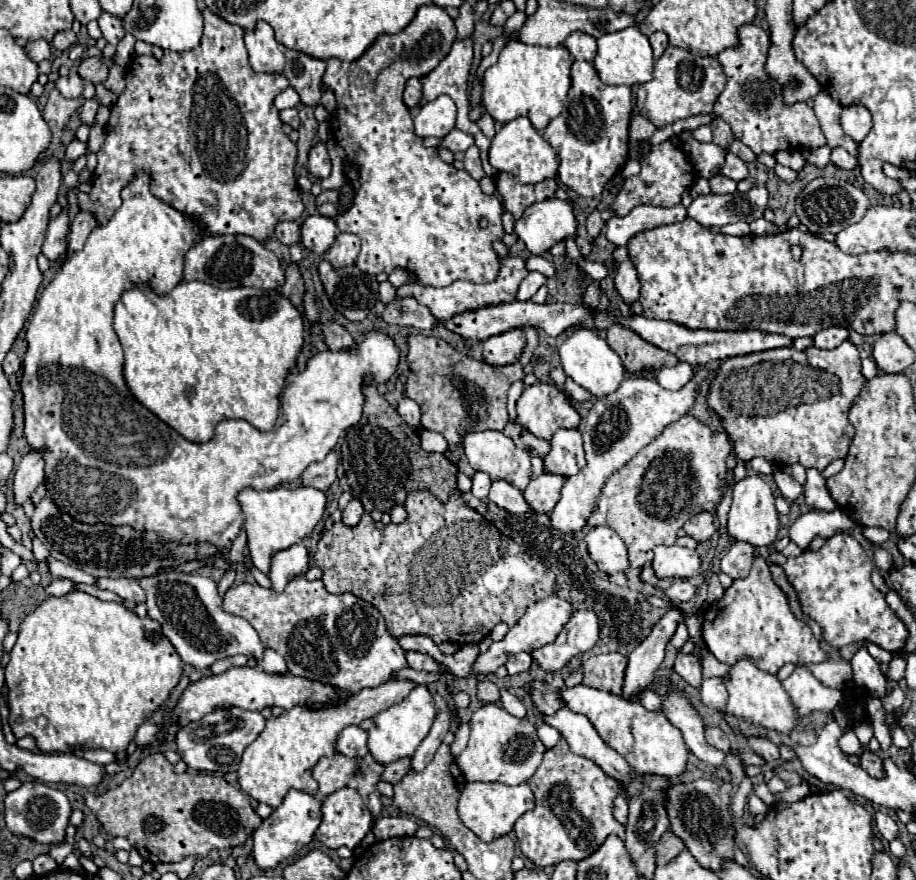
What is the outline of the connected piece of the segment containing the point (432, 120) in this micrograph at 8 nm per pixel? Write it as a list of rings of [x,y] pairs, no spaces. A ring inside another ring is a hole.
[[[439,95],[431,103],[425,103],[421,109],[415,111],[415,133],[419,137],[443,137],[455,127],[455,115],[457,107],[453,99],[447,95]]]

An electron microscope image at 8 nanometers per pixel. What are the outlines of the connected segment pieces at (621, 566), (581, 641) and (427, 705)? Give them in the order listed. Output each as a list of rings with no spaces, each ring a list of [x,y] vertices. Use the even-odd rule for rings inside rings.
[[[595,527],[587,531],[585,543],[589,549],[591,559],[597,563],[597,567],[609,575],[627,571],[627,547],[623,539],[617,535],[611,527]]]
[[[575,611],[557,641],[533,651],[533,659],[545,671],[563,669],[571,657],[589,651],[599,641],[601,623],[595,611]]]
[[[427,685],[413,687],[413,691],[401,703],[395,703],[389,709],[385,709],[373,717],[373,727],[369,729],[369,751],[371,751],[371,755],[383,765],[397,761],[401,757],[413,755],[417,745],[429,733],[431,723],[435,719],[435,713],[437,713],[437,707],[433,701],[433,693],[427,689]]]

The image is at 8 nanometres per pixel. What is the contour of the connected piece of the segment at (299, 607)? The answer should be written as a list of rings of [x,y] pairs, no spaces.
[[[303,577],[291,579],[283,593],[275,593],[273,589],[263,589],[257,583],[241,583],[233,585],[223,597],[223,611],[247,619],[253,629],[259,633],[261,643],[267,649],[277,651],[291,675],[303,679],[315,679],[319,683],[327,683],[331,687],[339,687],[345,693],[359,693],[365,687],[377,687],[379,683],[387,683],[395,671],[407,667],[405,651],[395,637],[391,637],[385,629],[385,621],[381,613],[369,605],[367,601],[355,597],[353,593],[333,595],[327,593],[323,581],[307,581]]]

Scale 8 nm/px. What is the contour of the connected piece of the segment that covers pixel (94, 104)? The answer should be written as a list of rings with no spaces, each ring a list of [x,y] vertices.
[[[95,95],[95,97],[91,97],[91,99],[85,101],[85,105],[81,109],[81,121],[83,123],[93,123],[97,109],[99,109],[99,97]]]

